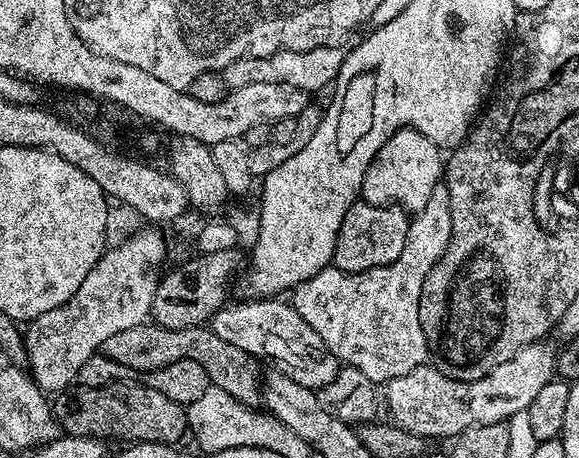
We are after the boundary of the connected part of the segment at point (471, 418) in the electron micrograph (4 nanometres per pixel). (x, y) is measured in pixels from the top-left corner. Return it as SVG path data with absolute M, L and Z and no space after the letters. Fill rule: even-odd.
M548 341L531 343L518 349L510 361L473 383L451 379L437 367L425 365L402 373L402 377L394 377L383 388L382 399L386 411L388 407L392 414L391 422L411 435L429 440L444 439L447 435L455 437L471 427L503 423L514 413L527 411L530 401L556 375L557 354L557 348L552 348Z

